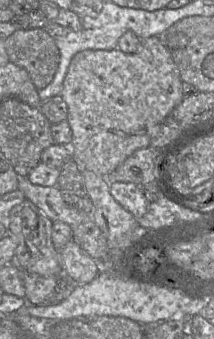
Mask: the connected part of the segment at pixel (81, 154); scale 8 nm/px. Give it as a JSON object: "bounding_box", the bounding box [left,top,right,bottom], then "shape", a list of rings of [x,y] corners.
{"bounding_box":[61,36,184,177],"shape":[[[151,36],[145,40],[142,40],[141,48],[133,54],[124,53],[119,48],[113,50],[85,50],[76,54],[72,58],[69,65],[61,93],[61,96],[68,108],[66,121],[72,130],[72,142],[70,146],[72,158],[75,158],[83,169],[90,170],[103,177],[108,177],[127,157],[129,157],[136,150],[150,146],[151,138],[157,133],[161,123],[172,113],[175,107],[183,101],[184,97],[182,94],[182,83],[183,81],[180,77],[178,68],[161,36]]]}

